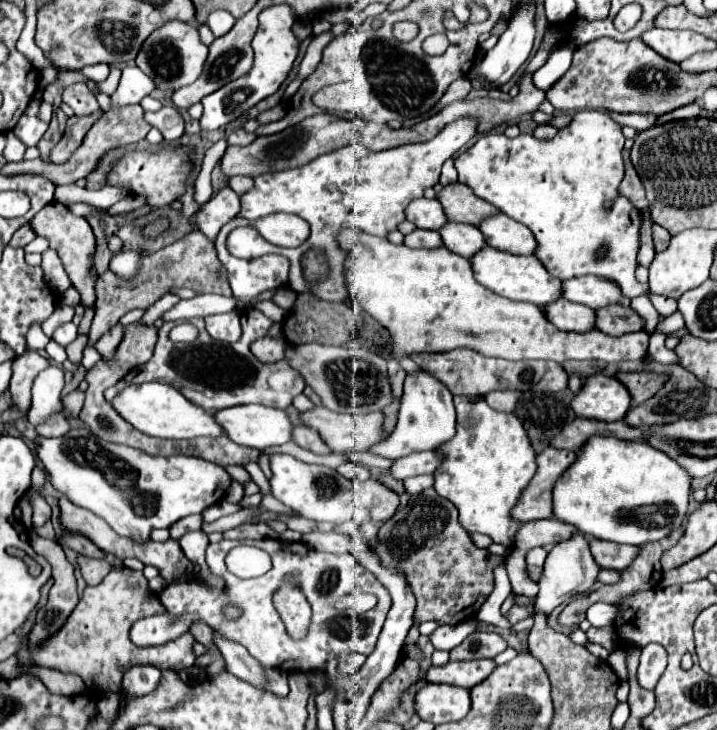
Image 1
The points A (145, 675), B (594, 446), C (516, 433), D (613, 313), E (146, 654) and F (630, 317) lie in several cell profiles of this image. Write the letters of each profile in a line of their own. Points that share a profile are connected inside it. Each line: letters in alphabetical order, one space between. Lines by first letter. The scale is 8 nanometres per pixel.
A
B
C
D F
E

